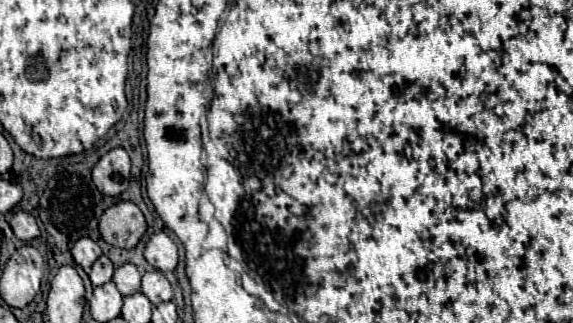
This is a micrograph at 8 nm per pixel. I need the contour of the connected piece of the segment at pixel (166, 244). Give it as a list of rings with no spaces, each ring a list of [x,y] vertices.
[[[158,231],[146,243],[144,257],[154,269],[158,269],[162,273],[174,271],[178,265],[178,247],[164,231]]]

